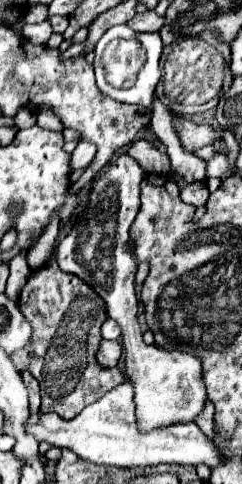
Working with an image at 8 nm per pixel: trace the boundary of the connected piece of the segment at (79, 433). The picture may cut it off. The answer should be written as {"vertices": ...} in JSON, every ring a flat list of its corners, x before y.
{"vertices":[[130,380,110,390,98,402,86,406,74,420,64,420,56,412,48,412,48,414,40,410,30,412,30,418,24,430,26,434,34,436,38,442,48,442,50,446,58,446,58,448,68,448,88,462,120,466,120,468,156,466,156,464,168,464,168,462,184,464,184,466,206,464,214,468,222,460,212,440,206,434,202,434,202,430,198,430,194,422,172,424,152,432,140,432,136,426,134,388]]}

